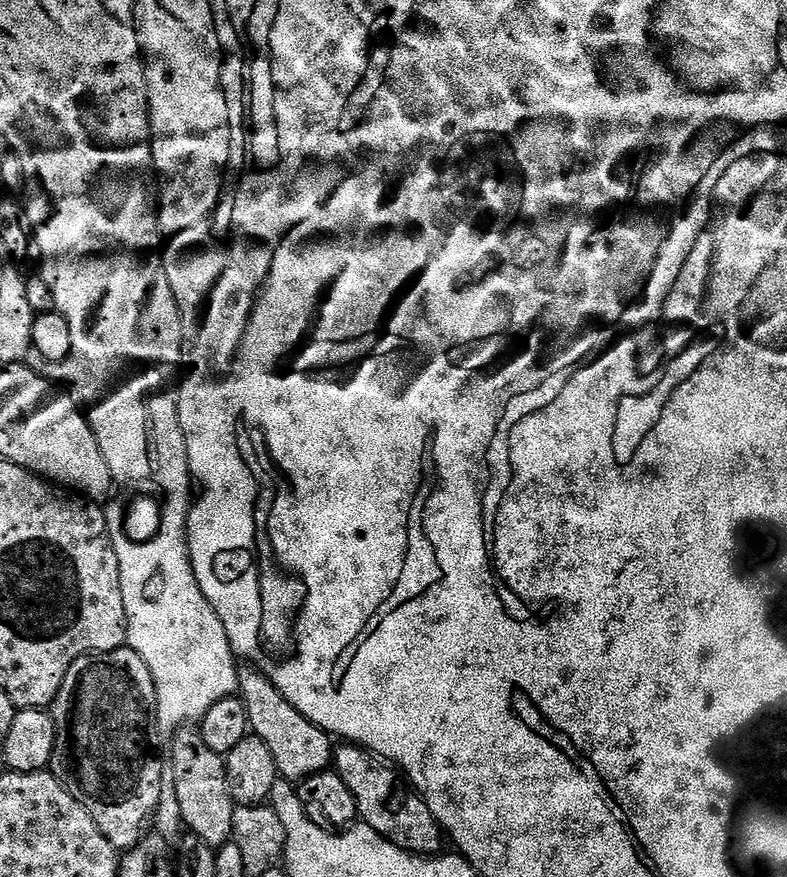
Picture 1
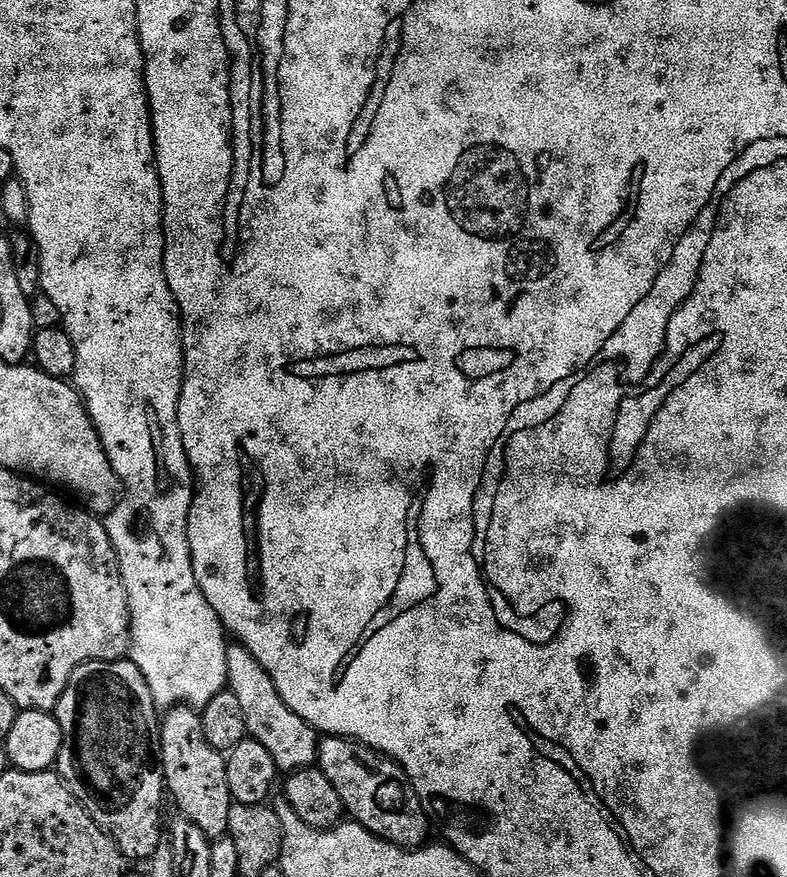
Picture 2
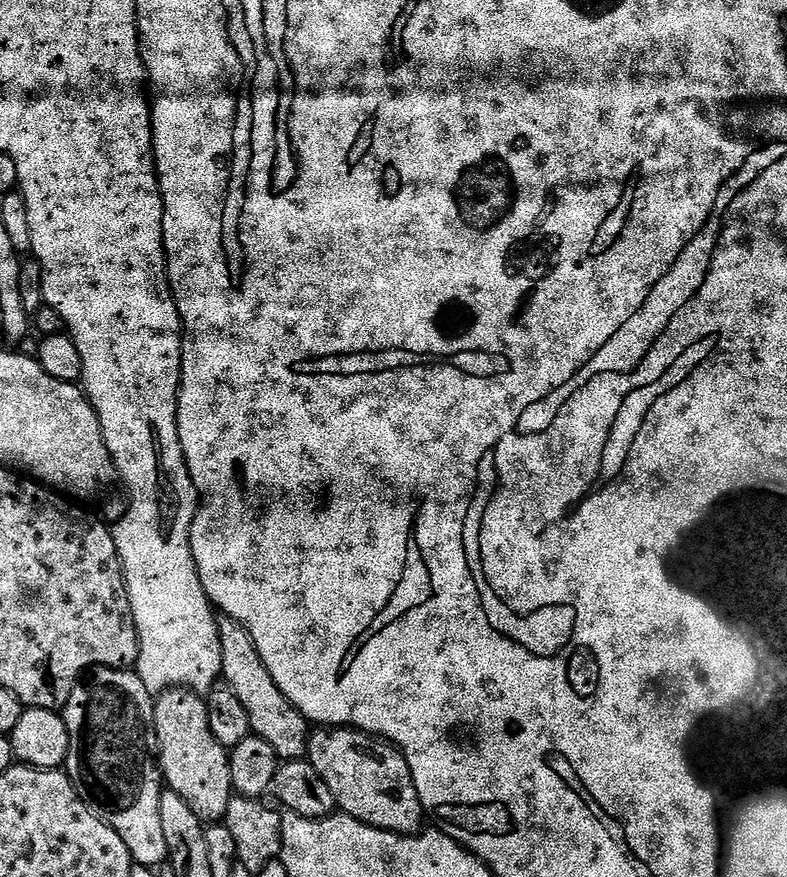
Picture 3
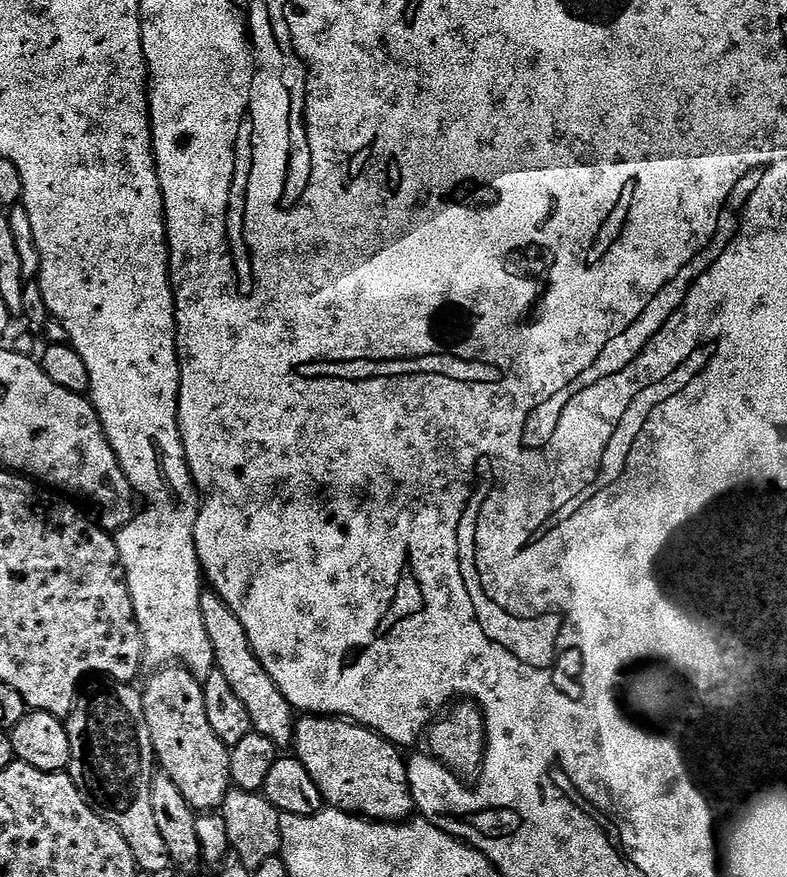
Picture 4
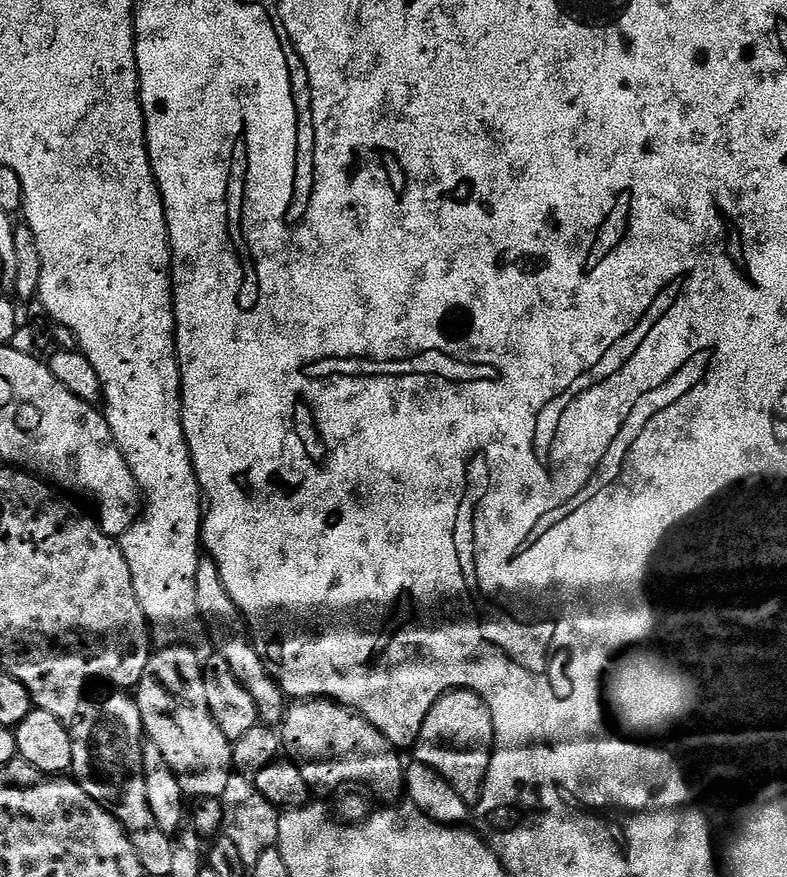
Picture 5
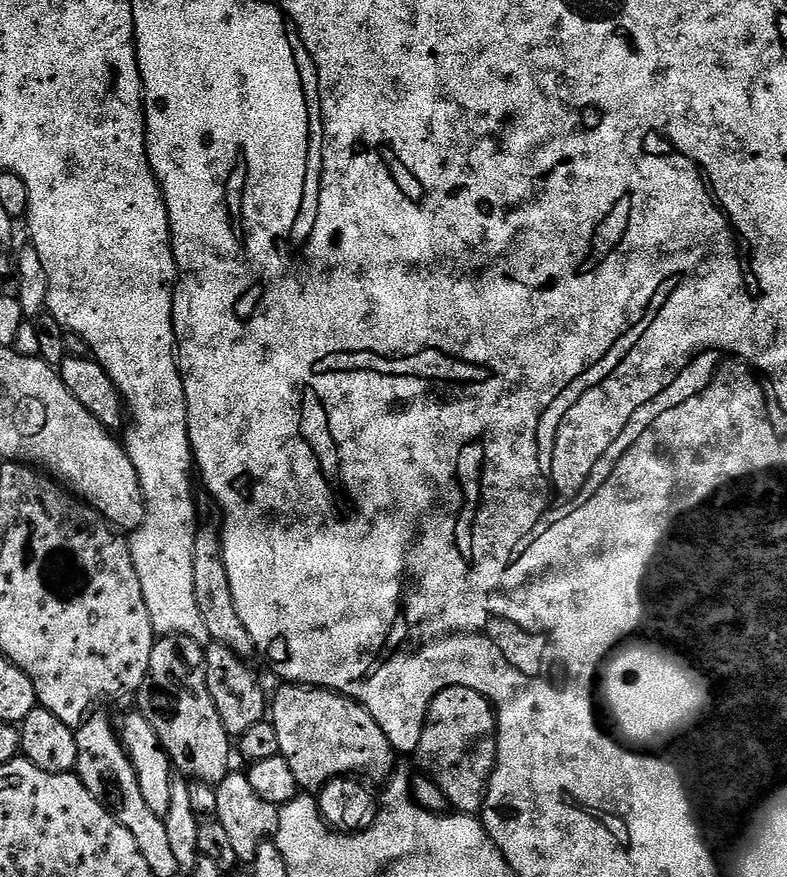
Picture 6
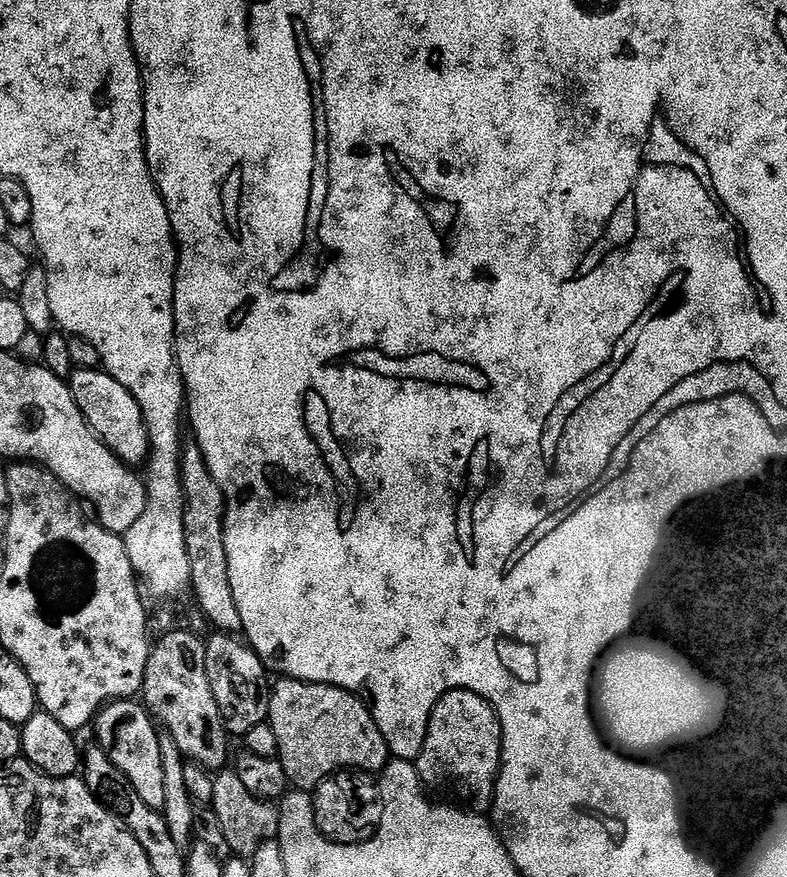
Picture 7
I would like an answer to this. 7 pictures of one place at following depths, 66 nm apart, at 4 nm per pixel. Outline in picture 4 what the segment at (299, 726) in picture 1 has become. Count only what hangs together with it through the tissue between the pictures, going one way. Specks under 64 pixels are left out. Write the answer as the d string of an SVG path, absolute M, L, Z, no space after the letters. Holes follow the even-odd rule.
M204 590L200 593L200 605L202 622L206 622L206 634L210 634L210 642L214 646L215 671L225 675L238 698L245 703L246 710L250 713L252 731L262 734L262 738L270 738L277 749L287 749L284 747L287 744L289 747L296 738L297 709L293 708L286 694L278 690L278 682L270 678L266 666L262 666L258 654L254 654L250 638L246 634L246 626L238 622L238 614L230 610L228 603L217 592Z

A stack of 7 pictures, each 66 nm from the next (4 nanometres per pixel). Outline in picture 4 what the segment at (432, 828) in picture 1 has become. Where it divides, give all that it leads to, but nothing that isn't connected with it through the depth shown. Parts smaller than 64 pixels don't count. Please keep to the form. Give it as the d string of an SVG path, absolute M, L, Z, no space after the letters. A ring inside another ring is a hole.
M304 714L296 722L294 755L302 762L302 766L306 766L306 774L314 778L318 790L324 795L325 805L332 810L359 814L377 822L407 821L416 812L416 803L410 794L408 766L405 757L400 757L400 752L397 745L372 729L338 716Z

